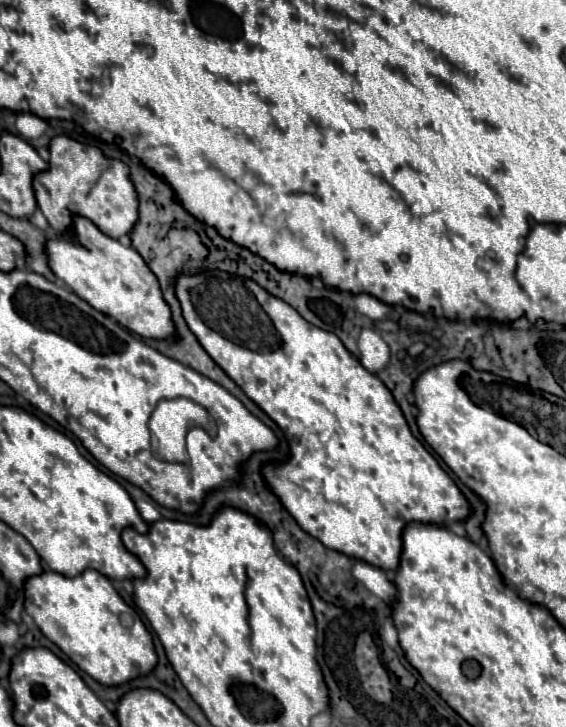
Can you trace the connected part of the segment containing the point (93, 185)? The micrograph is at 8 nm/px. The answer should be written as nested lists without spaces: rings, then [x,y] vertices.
[[[56,136],[50,142],[50,168],[36,176],[36,200],[50,226],[58,234],[68,234],[72,214],[92,220],[106,236],[122,238],[138,222],[138,192],[130,180],[130,170],[120,160],[108,160],[100,148],[80,144],[68,136]]]

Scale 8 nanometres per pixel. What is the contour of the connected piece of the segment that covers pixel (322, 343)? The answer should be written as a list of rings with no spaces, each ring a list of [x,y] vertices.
[[[202,272],[196,276],[186,276],[180,274],[178,282],[176,282],[176,296],[178,300],[190,304],[192,308],[184,308],[184,318],[190,326],[190,330],[196,334],[196,338],[200,340],[200,344],[204,346],[204,350],[212,356],[212,360],[246,392],[246,396],[250,400],[254,400],[266,414],[270,414],[270,418],[280,426],[280,430],[286,434],[290,450],[292,450],[292,458],[288,460],[288,464],[284,466],[266,466],[264,468],[264,476],[272,488],[272,492],[282,500],[284,508],[294,516],[294,520],[302,526],[302,530],[306,530],[310,536],[318,538],[326,548],[336,550],[340,554],[346,554],[350,558],[368,562],[376,568],[382,570],[398,570],[400,564],[400,554],[402,554],[402,530],[412,524],[412,522],[422,522],[422,524],[434,524],[434,526],[444,526],[446,522],[464,522],[470,514],[472,514],[472,506],[466,500],[466,496],[458,490],[456,482],[442,470],[442,466],[438,464],[438,460],[424,448],[424,444],[412,434],[400,406],[396,404],[392,392],[382,384],[382,380],[378,376],[374,376],[372,372],[366,372],[366,368],[362,368],[362,364],[344,348],[344,344],[340,342],[340,338],[334,332],[326,332],[322,328],[312,326],[310,322],[306,322],[302,316],[298,316],[298,312],[294,308],[290,308],[284,300],[278,300],[274,296],[270,296],[264,288],[260,288],[258,284],[254,284],[252,280],[240,280],[238,276],[232,276],[228,272]]]

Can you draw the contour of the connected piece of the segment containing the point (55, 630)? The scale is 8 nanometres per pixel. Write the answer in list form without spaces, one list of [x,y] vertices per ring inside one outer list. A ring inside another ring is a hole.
[[[86,570],[76,578],[42,572],[26,580],[24,592],[24,608],[42,634],[96,682],[122,686],[128,680],[150,674],[158,664],[152,634],[146,630],[140,614],[122,600],[112,582],[100,572]]]

